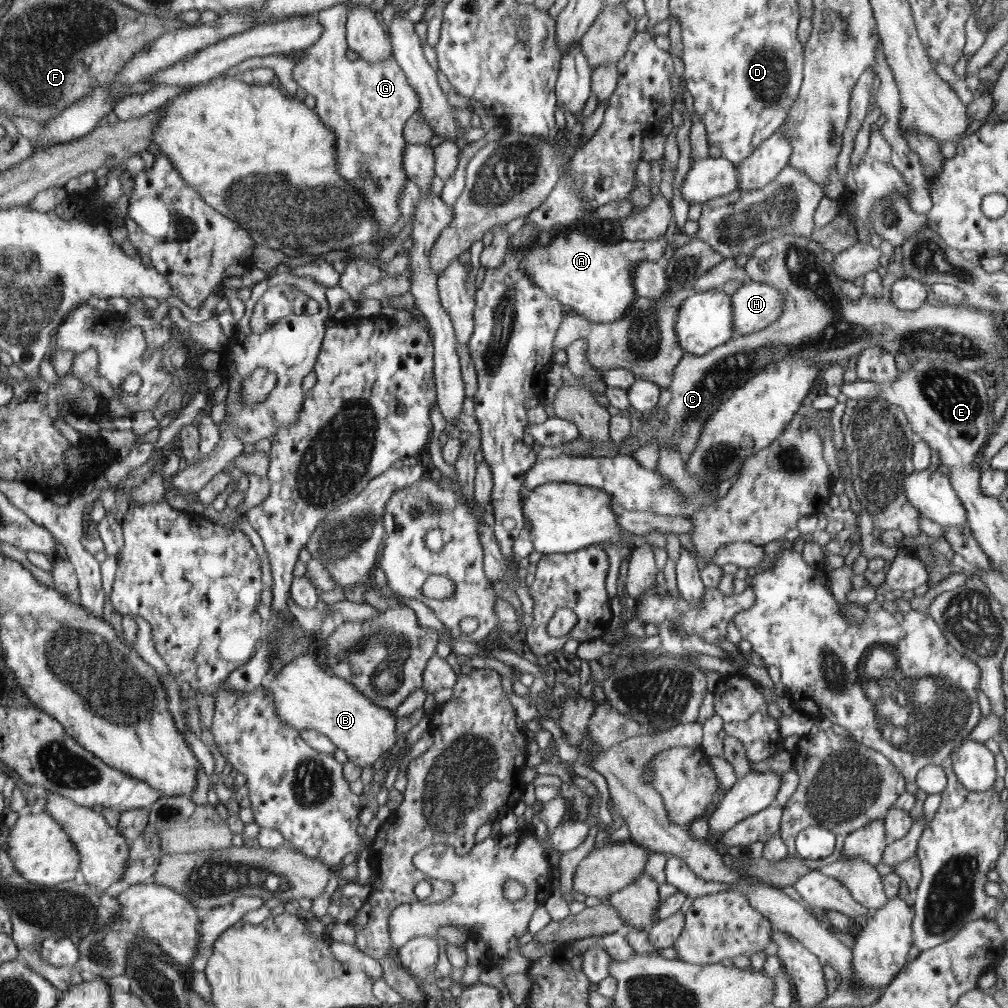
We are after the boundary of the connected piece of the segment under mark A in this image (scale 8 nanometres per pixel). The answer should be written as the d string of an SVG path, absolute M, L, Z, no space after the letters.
M562 230L560 234L554 234L547 246L540 246L540 242L531 244L527 250L520 253L520 262L524 266L524 272L528 278L536 282L538 288L546 291L554 300L558 300L562 306L583 316L592 323L606 323L620 321L630 310L637 292L634 292L633 270L640 260L658 260L666 250L666 237L650 239L647 241L629 241L624 239L617 244L602 243L585 234L583 231Z

